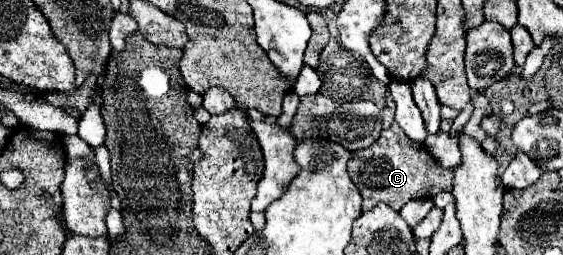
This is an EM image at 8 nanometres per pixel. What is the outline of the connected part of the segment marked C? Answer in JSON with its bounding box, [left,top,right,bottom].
[348,123,454,211]

